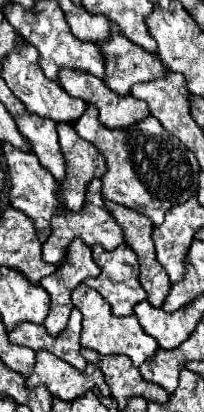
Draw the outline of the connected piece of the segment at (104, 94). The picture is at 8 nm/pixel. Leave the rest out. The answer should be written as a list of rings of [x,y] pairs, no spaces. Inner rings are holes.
[[[61,70],[59,72],[61,86],[67,94],[93,104],[99,110],[99,120],[103,126],[111,130],[123,130],[131,124],[145,120],[151,112],[147,110],[147,102],[137,100],[133,96],[119,96],[107,88],[107,84],[91,74]]]

